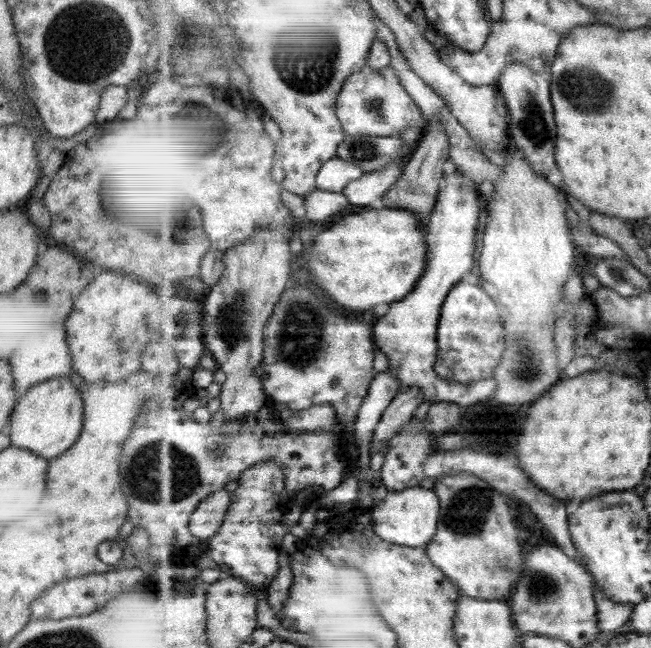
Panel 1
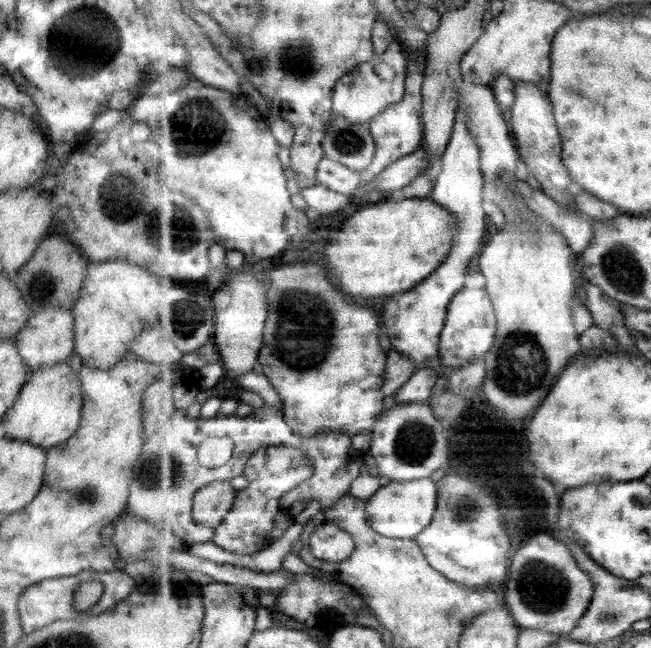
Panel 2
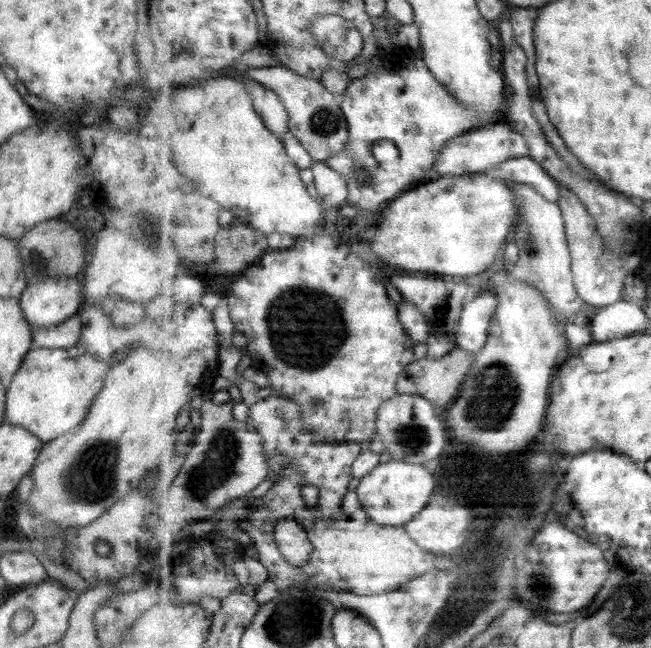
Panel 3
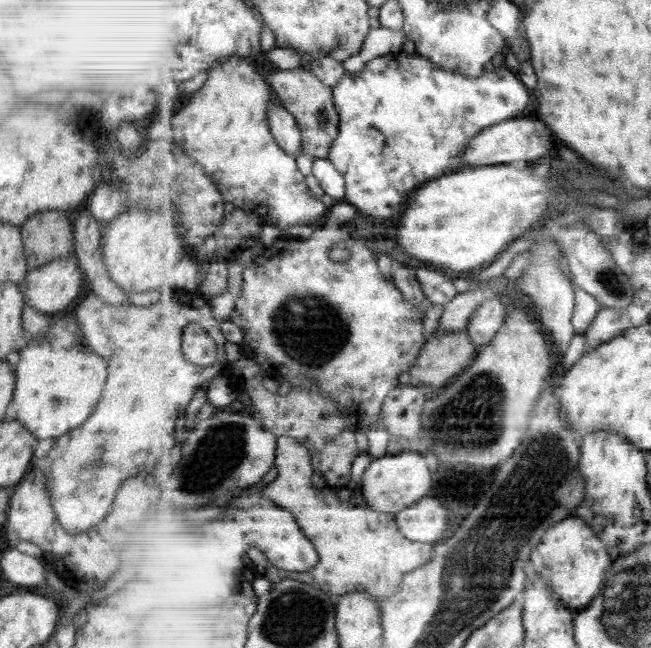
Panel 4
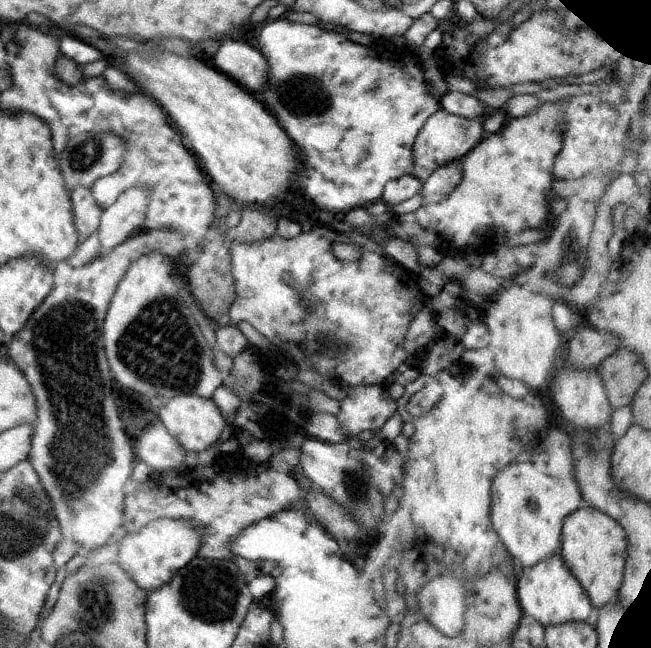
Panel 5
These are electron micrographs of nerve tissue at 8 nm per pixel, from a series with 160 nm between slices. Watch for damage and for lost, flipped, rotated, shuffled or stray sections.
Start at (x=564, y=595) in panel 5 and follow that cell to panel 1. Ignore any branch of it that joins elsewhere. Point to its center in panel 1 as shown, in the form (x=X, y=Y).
(x=15, y=482)

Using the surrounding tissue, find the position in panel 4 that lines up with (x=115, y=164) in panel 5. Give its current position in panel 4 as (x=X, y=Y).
(x=586, y=287)

